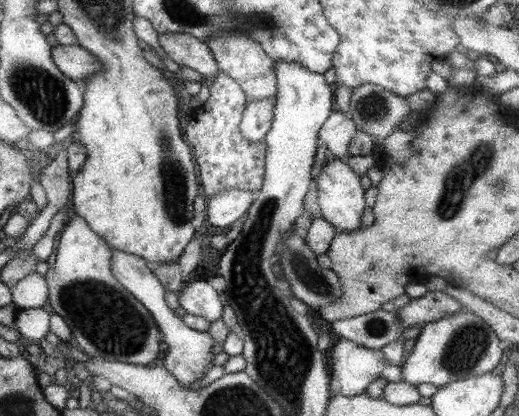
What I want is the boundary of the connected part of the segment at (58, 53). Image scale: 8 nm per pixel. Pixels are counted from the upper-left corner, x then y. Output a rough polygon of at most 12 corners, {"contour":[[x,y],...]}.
{"contour":[[56,44],[56,69],[75,82],[98,73],[102,64],[78,44]]}

